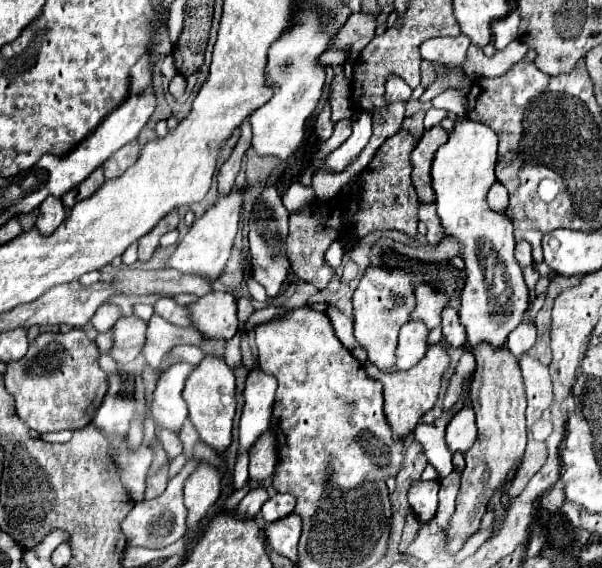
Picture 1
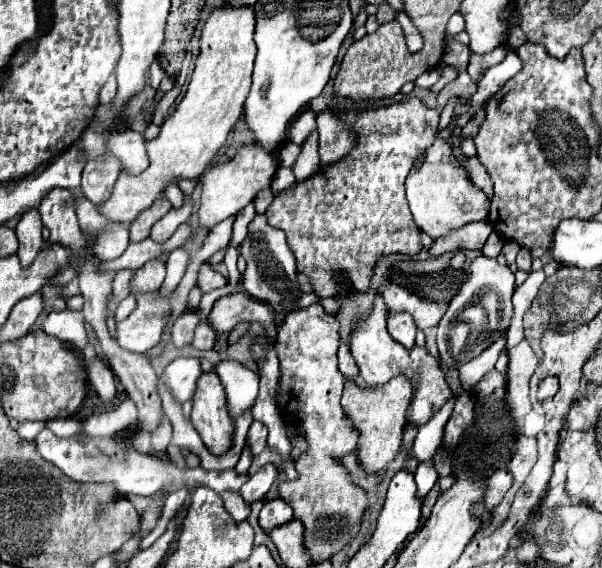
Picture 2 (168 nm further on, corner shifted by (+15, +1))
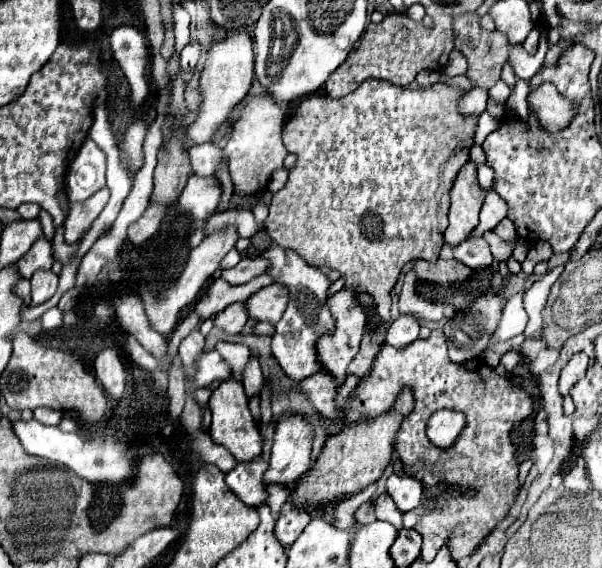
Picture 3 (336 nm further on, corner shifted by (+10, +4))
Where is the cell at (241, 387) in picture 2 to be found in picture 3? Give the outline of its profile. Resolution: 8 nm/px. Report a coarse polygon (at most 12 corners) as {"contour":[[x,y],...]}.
{"contour":[[217,344],[217,352],[229,364],[231,376],[243,378],[251,352],[243,344]]}

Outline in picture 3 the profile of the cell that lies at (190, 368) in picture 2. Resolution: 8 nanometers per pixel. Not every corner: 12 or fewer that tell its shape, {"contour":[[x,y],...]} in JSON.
{"contour":[[217,350],[203,352],[195,362],[197,388],[231,378]]}

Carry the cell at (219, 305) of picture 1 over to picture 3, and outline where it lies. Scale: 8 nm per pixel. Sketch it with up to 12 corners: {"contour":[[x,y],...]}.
{"contour":[[271,284],[245,300],[247,316],[277,324],[287,292]]}

